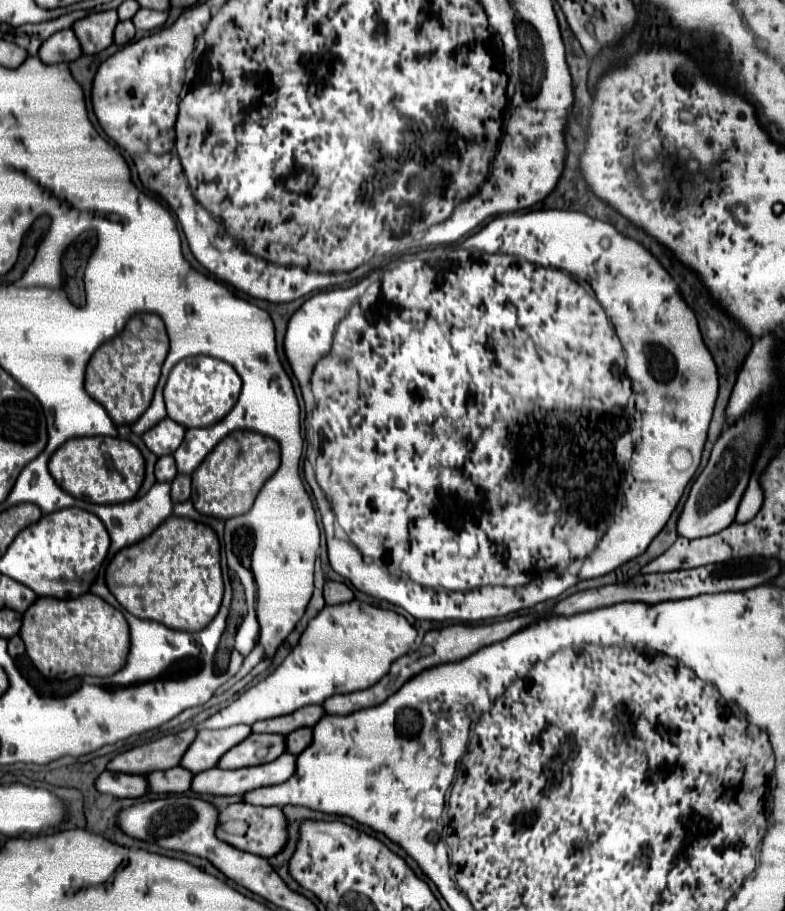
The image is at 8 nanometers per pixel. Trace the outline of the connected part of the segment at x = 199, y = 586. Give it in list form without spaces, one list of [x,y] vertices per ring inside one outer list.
[[[171,515],[149,537],[121,549],[105,569],[105,583],[115,599],[139,619],[155,619],[177,631],[201,631],[219,611],[223,599],[223,577],[219,565],[219,539],[215,531],[187,517]]]

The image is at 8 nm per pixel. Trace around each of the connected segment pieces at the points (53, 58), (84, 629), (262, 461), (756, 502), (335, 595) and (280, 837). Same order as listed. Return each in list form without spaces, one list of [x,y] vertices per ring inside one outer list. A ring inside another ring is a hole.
[[[63,29],[59,33],[53,33],[43,45],[39,47],[39,59],[47,65],[51,63],[69,63],[81,55],[79,41],[73,33],[73,29]]]
[[[83,593],[75,599],[37,597],[23,613],[19,635],[29,659],[45,677],[61,673],[107,677],[119,671],[129,653],[129,625],[125,617],[93,593]]]
[[[227,435],[193,471],[191,501],[203,515],[231,519],[251,509],[263,483],[279,467],[279,443],[265,435]]]
[[[751,479],[747,491],[745,491],[743,497],[741,497],[741,503],[739,503],[735,521],[737,521],[737,523],[747,523],[747,521],[751,521],[751,519],[757,515],[761,503],[763,503],[763,491],[761,491],[757,479]]]
[[[327,581],[323,593],[325,593],[327,605],[337,605],[353,599],[353,591],[345,583],[337,583],[337,581]]]
[[[233,803],[223,809],[219,809],[219,823],[217,823],[217,839],[225,841],[241,851],[259,855],[259,857],[271,857],[279,853],[287,841],[287,821],[281,813],[281,807],[255,807],[249,803]]]

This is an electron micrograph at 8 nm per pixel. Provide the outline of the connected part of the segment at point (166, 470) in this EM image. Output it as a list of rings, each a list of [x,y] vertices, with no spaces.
[[[171,455],[159,457],[159,461],[155,463],[155,477],[157,477],[157,481],[171,481],[175,475],[177,475],[175,459]]]

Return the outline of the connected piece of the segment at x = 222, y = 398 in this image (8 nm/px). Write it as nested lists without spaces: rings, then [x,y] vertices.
[[[187,357],[179,361],[165,385],[165,407],[167,407],[167,417],[177,421],[179,425],[185,425],[187,429],[191,427],[209,427],[221,421],[237,403],[241,391],[241,379],[237,371],[215,357]]]

